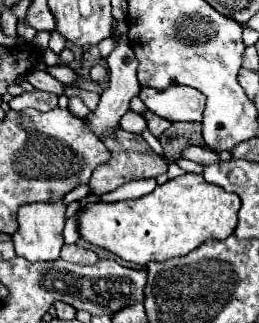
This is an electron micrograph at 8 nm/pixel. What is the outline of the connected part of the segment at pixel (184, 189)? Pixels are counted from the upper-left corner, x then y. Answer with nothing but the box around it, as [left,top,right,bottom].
[77,173,241,267]

